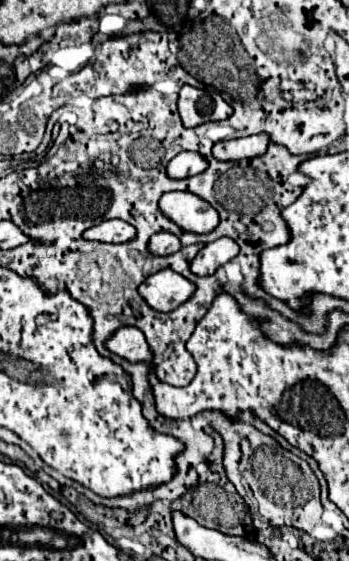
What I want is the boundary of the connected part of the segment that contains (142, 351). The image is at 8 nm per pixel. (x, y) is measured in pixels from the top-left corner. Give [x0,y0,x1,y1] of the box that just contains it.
[108,327,152,361]

